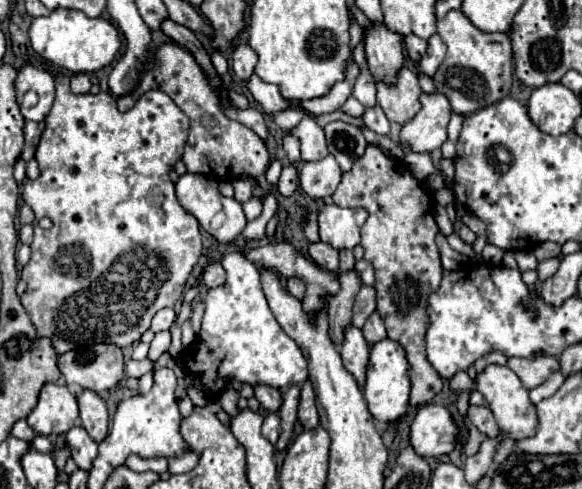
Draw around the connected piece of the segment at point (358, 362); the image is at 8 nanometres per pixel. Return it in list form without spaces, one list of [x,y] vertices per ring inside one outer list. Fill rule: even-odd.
[[[346,326],[344,334],[342,334],[342,346],[340,346],[340,356],[342,362],[346,366],[346,370],[350,374],[354,374],[354,378],[358,380],[358,384],[364,384],[364,376],[366,376],[366,366],[368,366],[368,352],[370,346],[364,340],[364,334],[360,328],[356,326]]]

